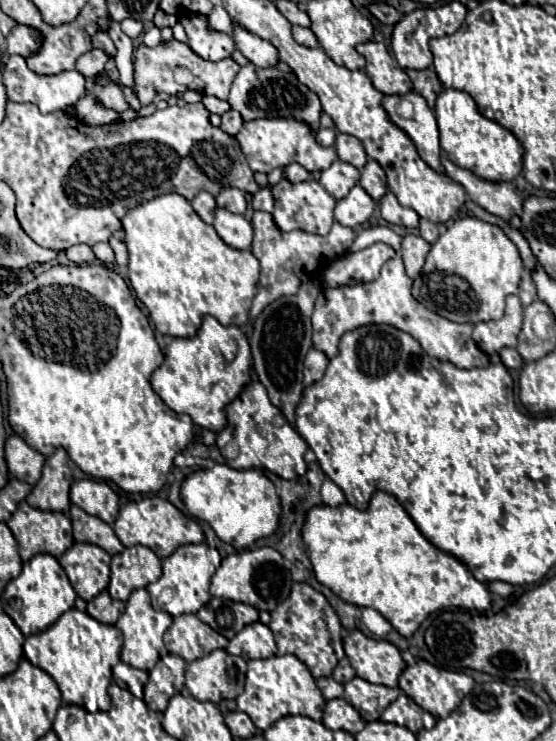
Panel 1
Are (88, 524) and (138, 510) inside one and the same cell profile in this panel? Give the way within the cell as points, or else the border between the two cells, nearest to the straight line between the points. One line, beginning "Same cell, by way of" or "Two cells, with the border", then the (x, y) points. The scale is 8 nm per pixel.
Two cells, with the border (112, 526), (114, 533), (116, 534), (116, 537), (118, 537), (118, 539), (122, 542), (122, 545), (124, 545), (125, 548)

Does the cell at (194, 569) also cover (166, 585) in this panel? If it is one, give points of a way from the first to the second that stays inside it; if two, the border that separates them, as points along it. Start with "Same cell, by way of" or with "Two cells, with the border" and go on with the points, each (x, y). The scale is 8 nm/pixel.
Same cell, by way of (167, 579)

